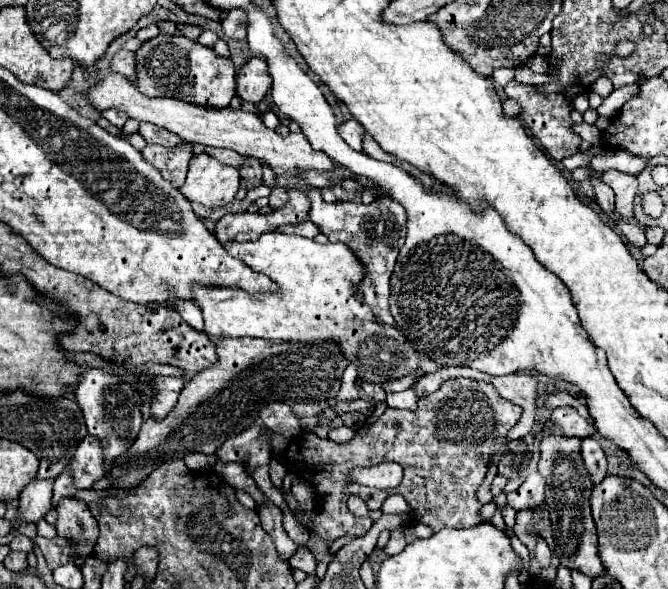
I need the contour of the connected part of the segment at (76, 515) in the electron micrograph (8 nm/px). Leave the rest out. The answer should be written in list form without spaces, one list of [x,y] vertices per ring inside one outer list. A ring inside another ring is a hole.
[[[63,497],[55,509],[57,509],[57,523],[55,523],[57,535],[63,535],[73,543],[83,543],[83,555],[75,559],[75,565],[81,565],[83,559],[89,553],[93,553],[93,545],[99,535],[97,521],[91,515],[87,503],[75,497]]]

